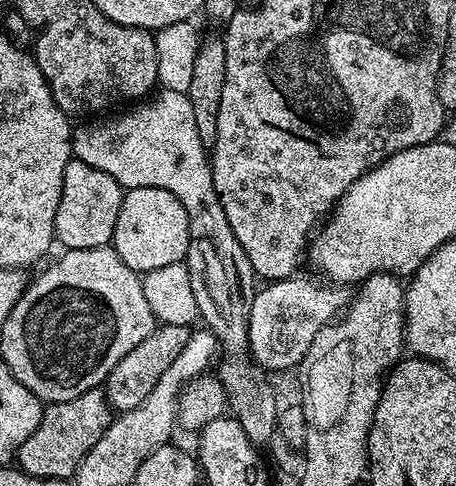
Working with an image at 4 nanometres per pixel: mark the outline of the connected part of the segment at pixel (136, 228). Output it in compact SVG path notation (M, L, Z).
M132 186L121 201L121 213L117 213L117 225L111 238L115 251L136 273L153 269L165 269L165 265L182 263L187 258L191 244L189 217L185 205L169 193L169 189Z

